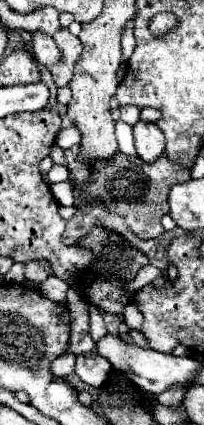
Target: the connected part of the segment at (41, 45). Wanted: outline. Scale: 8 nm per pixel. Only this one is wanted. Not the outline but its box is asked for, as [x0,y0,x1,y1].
[31,33,63,67]

